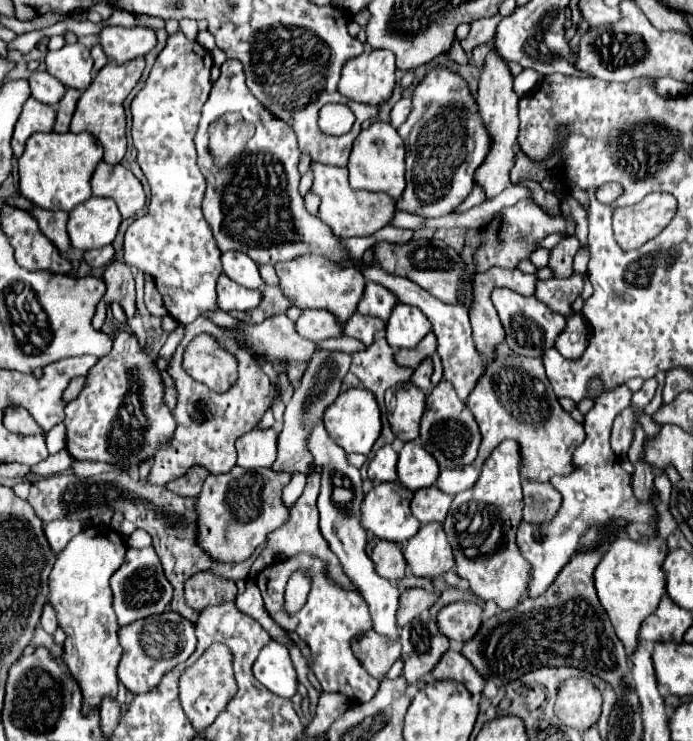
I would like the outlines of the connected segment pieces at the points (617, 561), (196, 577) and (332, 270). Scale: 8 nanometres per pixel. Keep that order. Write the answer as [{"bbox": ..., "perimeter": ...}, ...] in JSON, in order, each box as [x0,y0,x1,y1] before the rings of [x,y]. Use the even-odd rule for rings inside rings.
[{"bbox":[595,534,667,656],"perimeter":[[[659,534],[651,538],[631,540],[627,536],[621,536],[611,544],[611,548],[603,554],[603,560],[595,568],[595,588],[601,600],[601,606],[609,614],[609,620],[615,628],[617,638],[623,642],[627,656],[633,656],[639,642],[639,628],[641,622],[655,612],[659,606],[663,594],[665,594],[665,582],[667,576],[663,572],[663,560],[667,556],[667,540]]]},{"bbox":[183,570,237,612],"perimeter":[[[203,570],[203,572],[193,574],[185,582],[183,594],[185,594],[187,606],[201,612],[209,606],[235,600],[237,586],[235,586],[233,580],[221,578],[219,574],[215,574],[211,570]]]},{"bbox":[275,258,365,322],"perimeter":[[[295,258],[289,262],[279,262],[275,270],[281,280],[281,290],[291,298],[295,306],[331,310],[339,318],[339,322],[347,322],[349,316],[357,310],[365,288],[365,280],[359,270],[341,268],[327,262],[325,258]]]}]

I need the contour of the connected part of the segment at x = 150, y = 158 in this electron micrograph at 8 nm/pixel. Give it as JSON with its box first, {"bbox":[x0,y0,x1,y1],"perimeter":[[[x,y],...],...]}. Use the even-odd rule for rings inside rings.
{"bbox":[125,30,221,324],"perimeter":[[[177,30],[167,38],[167,46],[157,56],[145,86],[131,102],[131,136],[139,166],[151,186],[151,204],[147,216],[137,218],[125,232],[125,264],[153,276],[167,312],[179,324],[219,310],[215,284],[221,276],[221,250],[201,210],[205,176],[197,166],[193,142],[201,106],[213,86],[211,66],[209,50]]]}

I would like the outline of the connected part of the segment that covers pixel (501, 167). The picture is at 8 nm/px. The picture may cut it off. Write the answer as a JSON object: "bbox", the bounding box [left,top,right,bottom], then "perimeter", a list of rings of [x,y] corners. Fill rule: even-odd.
{"bbox":[475,48,519,198],"perimeter":[[[493,48],[487,54],[483,70],[481,70],[477,102],[479,102],[481,118],[493,136],[493,146],[491,146],[491,154],[487,156],[487,162],[483,162],[483,166],[479,166],[479,170],[475,172],[475,178],[477,178],[477,184],[481,184],[485,188],[487,198],[493,198],[509,184],[509,170],[515,164],[517,130],[519,130],[519,118],[517,118],[519,96],[513,90],[513,76],[511,76],[507,62]]]}

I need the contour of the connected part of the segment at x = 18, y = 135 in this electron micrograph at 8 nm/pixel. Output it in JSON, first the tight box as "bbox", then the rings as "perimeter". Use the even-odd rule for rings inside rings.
{"bbox":[11,98,55,158],"perimeter":[[[29,98],[15,124],[15,132],[13,132],[13,140],[11,140],[13,154],[19,158],[23,154],[27,138],[35,132],[51,132],[53,122],[55,122],[55,108],[41,104],[35,98]]]}

